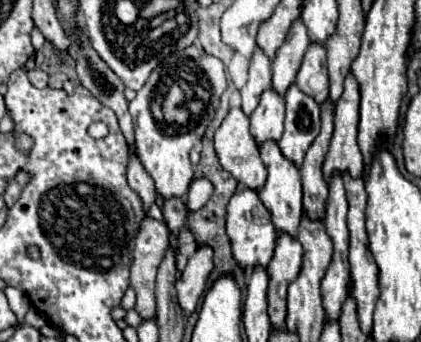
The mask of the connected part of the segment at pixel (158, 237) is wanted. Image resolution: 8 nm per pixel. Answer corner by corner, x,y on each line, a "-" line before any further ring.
144,217
134,245
134,265
130,273
130,283
136,291
136,311
142,319
152,319
156,315
156,295
154,281
164,251
168,249
168,229
162,221

